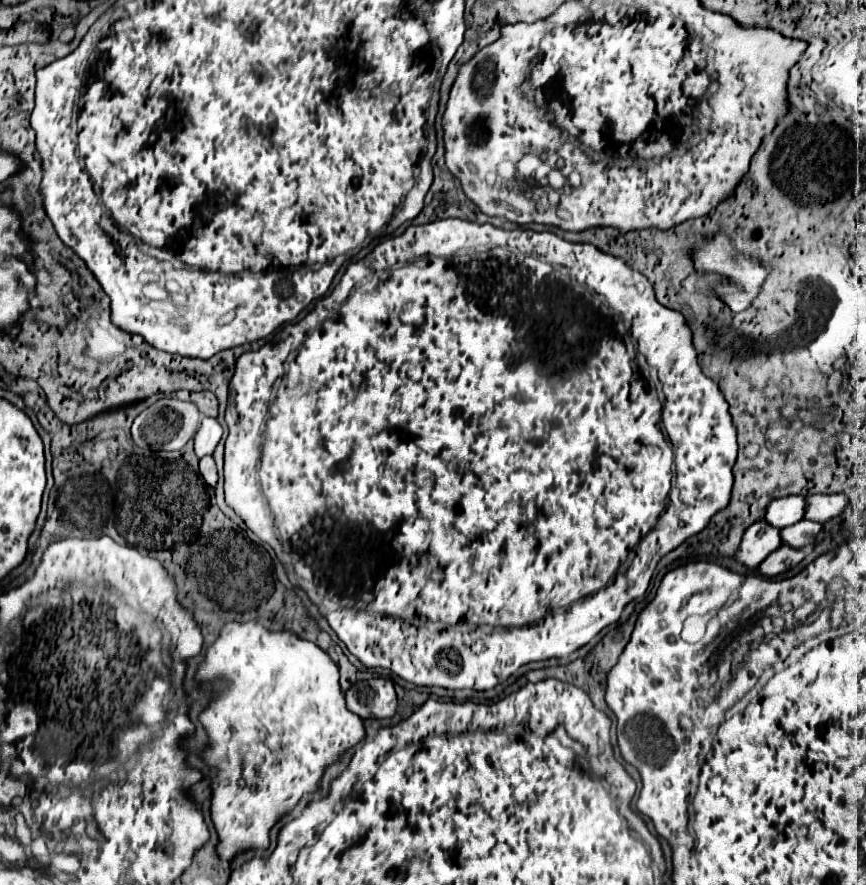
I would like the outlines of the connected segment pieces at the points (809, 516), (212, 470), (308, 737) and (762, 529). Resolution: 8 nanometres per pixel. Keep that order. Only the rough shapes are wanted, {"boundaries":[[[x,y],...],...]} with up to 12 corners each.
{"boundaries":[[[843,494],[805,496],[805,520],[825,522],[843,512]],[[213,456],[199,460],[199,474],[209,486],[217,484]],[[225,622],[195,680],[215,852],[365,738],[329,654]],[[755,522],[735,560],[755,570],[779,546],[779,530]]]}

